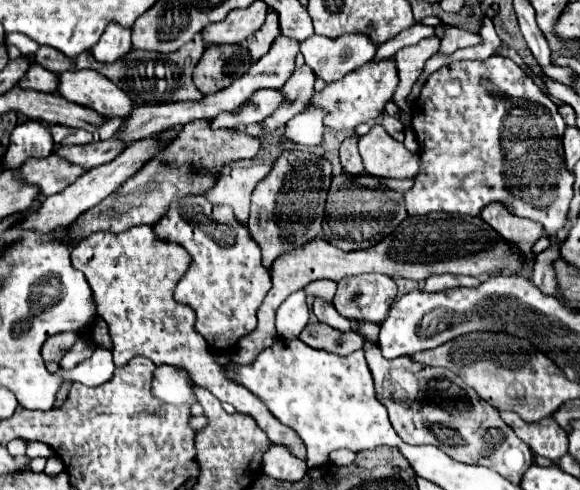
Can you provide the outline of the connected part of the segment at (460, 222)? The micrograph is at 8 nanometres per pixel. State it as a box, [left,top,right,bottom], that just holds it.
[230,213,528,363]

